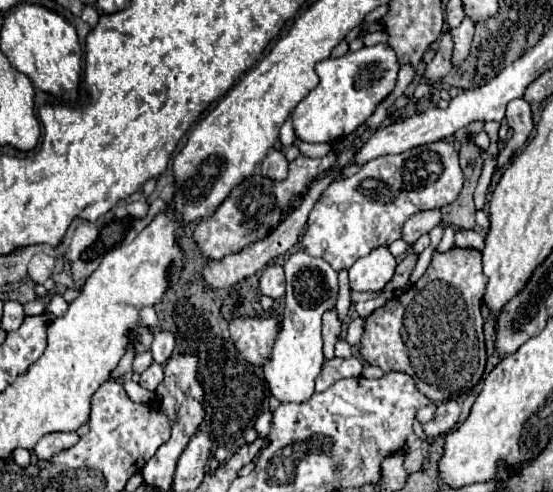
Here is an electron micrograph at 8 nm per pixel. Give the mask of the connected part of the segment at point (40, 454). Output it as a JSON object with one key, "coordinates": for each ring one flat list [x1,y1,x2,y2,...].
{"coordinates":[[49,433,37,443,35,455,39,461,49,461,55,453,73,447,77,441,79,441,77,433]]}

